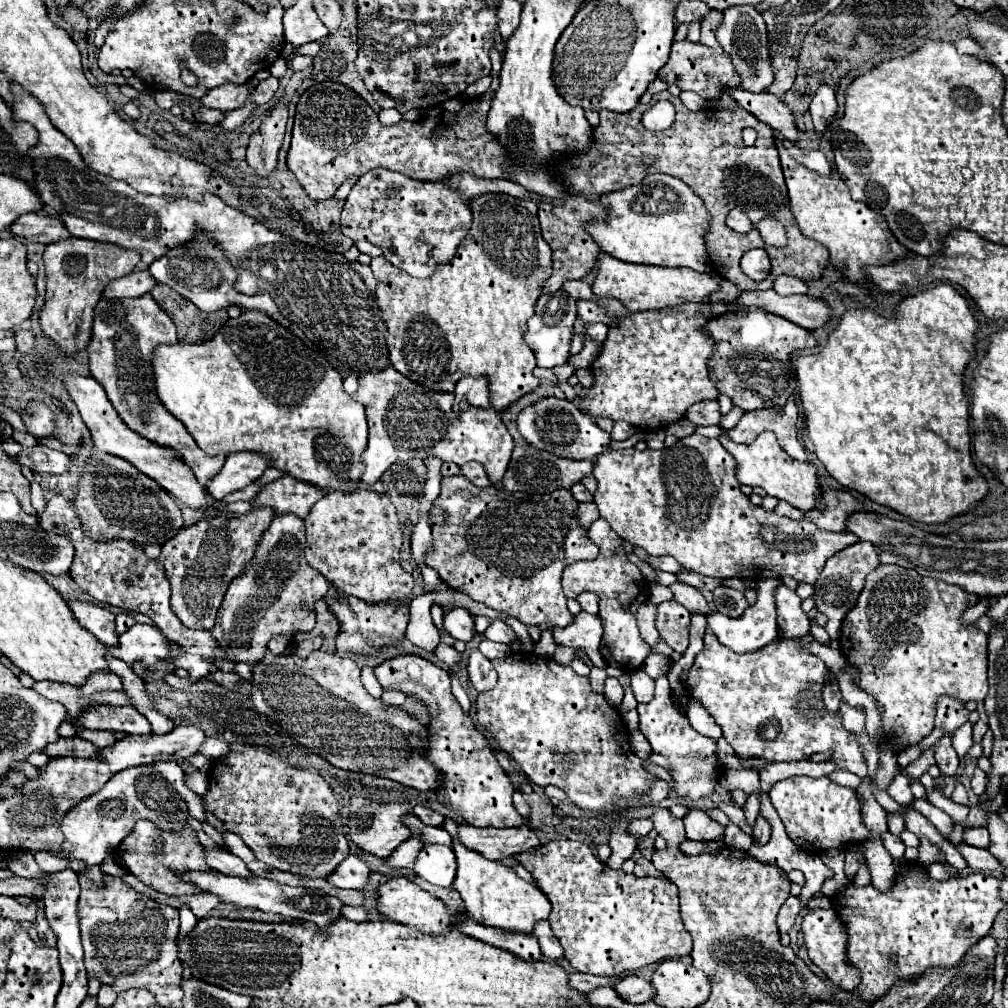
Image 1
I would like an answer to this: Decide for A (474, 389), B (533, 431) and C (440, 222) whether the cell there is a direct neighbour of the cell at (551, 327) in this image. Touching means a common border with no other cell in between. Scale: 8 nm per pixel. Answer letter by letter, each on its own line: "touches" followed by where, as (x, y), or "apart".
A: apart
B: apart
C: apart

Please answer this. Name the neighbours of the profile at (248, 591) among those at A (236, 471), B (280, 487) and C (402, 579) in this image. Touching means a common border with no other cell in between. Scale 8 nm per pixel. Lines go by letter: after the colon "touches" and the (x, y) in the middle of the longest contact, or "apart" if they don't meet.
A: apart
B: touches (291, 513)
C: touches (307, 560)

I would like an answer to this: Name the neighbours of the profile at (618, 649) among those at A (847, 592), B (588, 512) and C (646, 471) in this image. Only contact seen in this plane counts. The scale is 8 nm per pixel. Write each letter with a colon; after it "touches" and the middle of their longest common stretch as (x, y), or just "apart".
A: apart
B: touches (591, 523)
C: touches (611, 528)

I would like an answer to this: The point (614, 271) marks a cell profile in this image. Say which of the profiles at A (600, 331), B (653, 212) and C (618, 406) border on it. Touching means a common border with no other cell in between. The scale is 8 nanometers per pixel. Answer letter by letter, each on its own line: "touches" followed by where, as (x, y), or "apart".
A: apart
B: touches (654, 265)
C: touches (641, 310)

